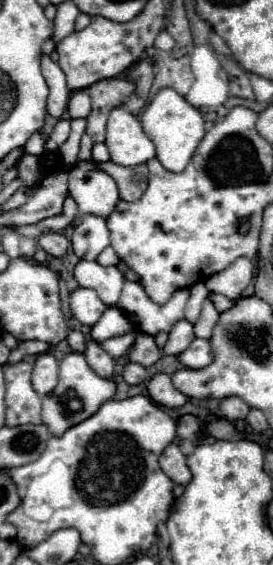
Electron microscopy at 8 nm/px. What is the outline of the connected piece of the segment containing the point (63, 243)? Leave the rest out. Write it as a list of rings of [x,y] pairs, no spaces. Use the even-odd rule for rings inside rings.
[[[44,233],[40,239],[38,239],[40,247],[52,255],[52,257],[62,257],[66,255],[66,249],[68,249],[68,239],[62,235],[62,233]]]

